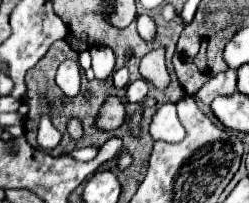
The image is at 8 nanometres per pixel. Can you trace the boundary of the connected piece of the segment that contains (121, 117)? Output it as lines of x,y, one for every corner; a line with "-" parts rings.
109,97
105,105
99,109
97,115
97,129
101,131
113,131
117,129
117,123
125,123
125,101
119,97

